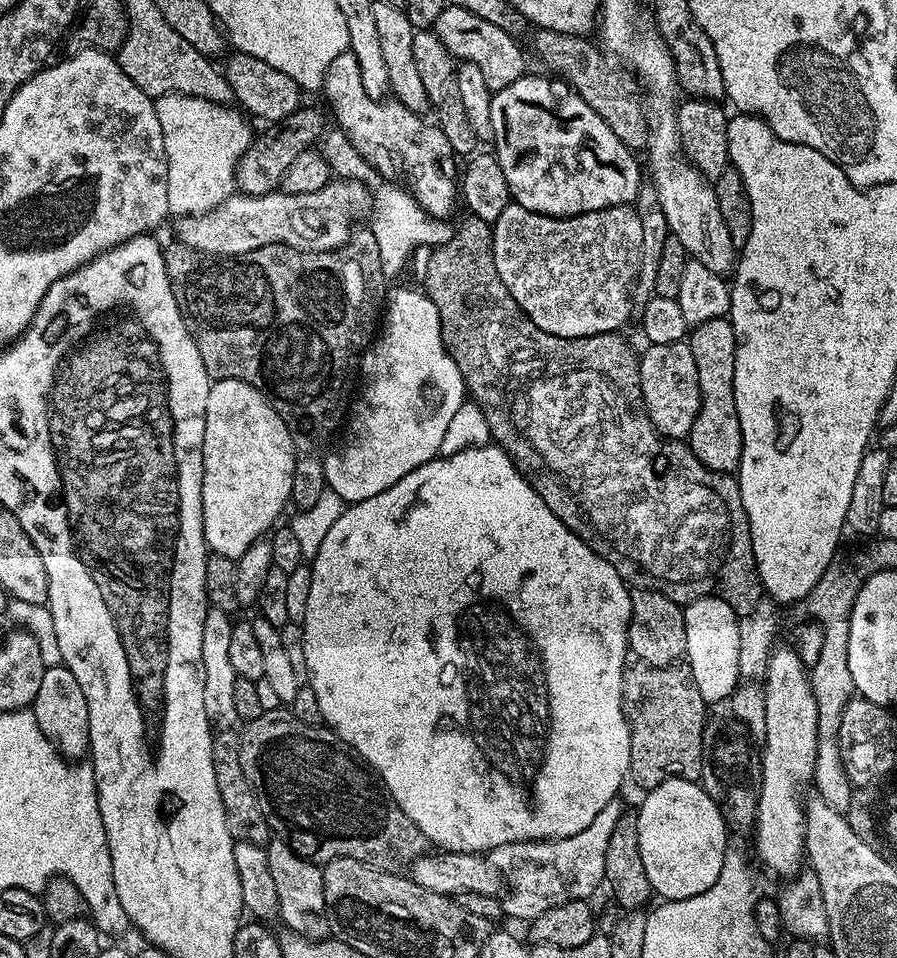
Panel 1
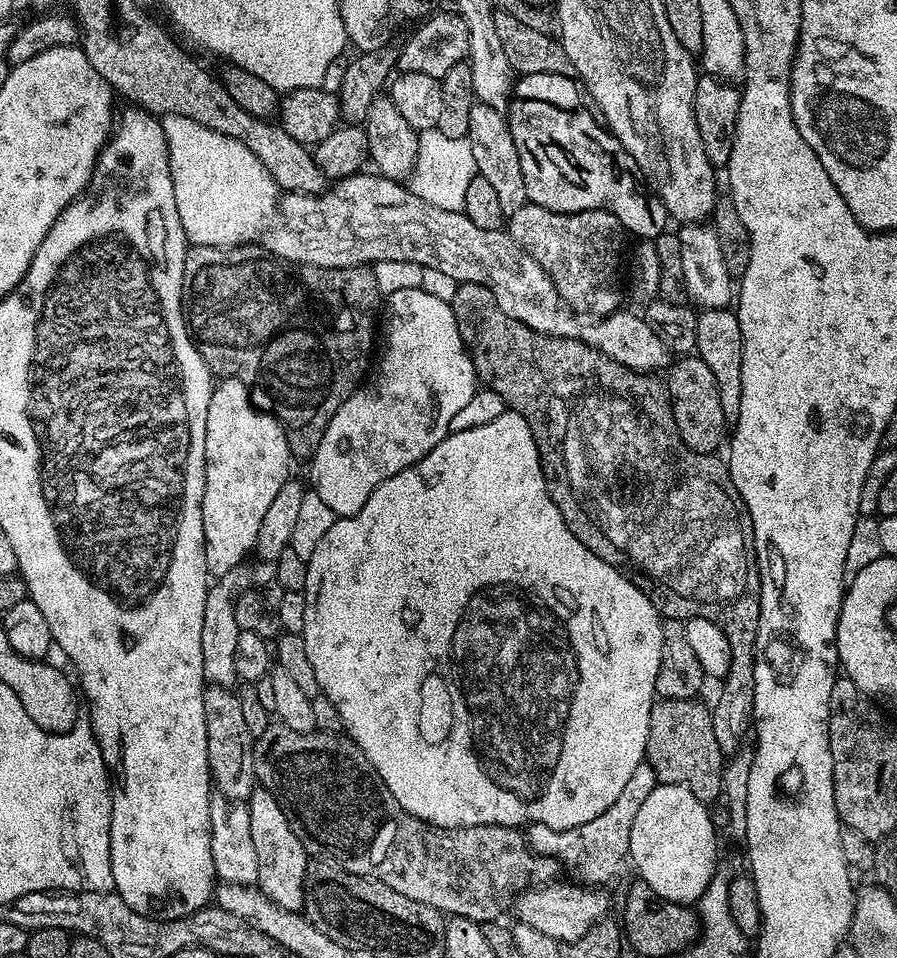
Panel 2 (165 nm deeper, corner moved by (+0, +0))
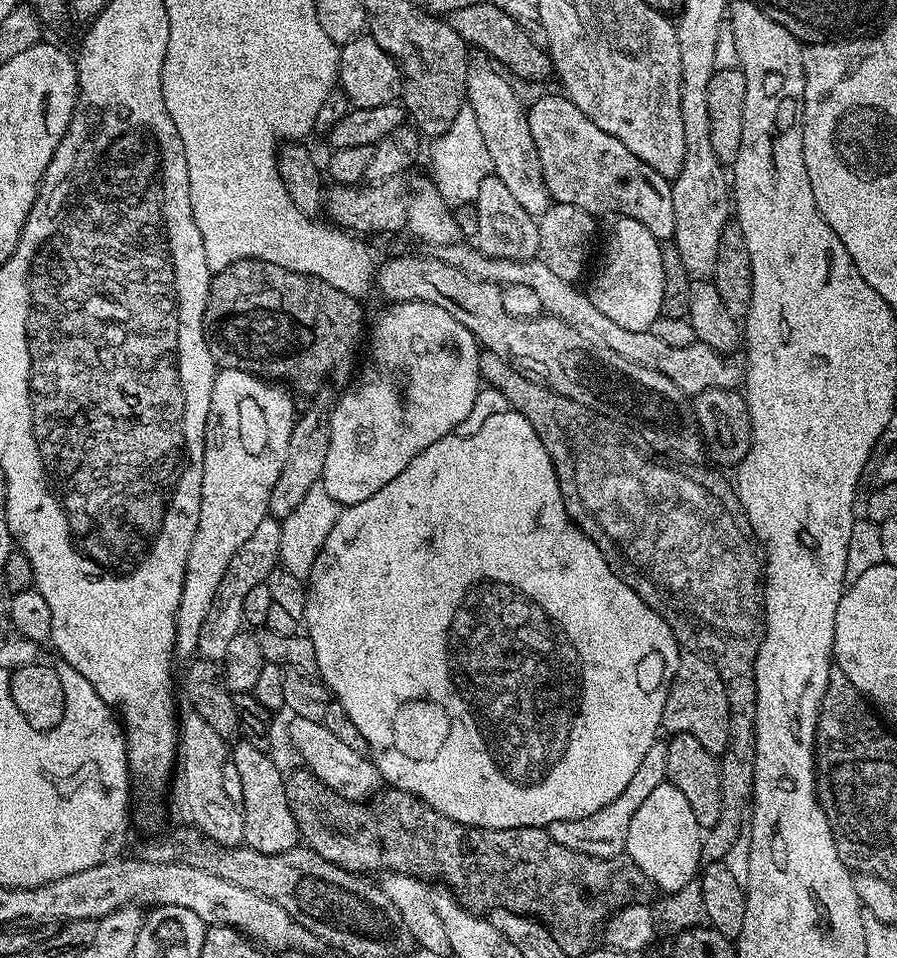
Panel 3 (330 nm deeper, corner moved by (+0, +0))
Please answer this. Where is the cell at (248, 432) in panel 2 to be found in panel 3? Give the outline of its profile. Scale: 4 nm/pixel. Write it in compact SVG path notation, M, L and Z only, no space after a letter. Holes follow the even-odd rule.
M237 368L217 371L214 378L208 411L208 429L204 431L198 530L190 546L190 558L186 558L186 578L182 582L182 598L176 611L174 656L177 661L188 662L197 655L198 630L202 630L202 622L206 622L210 602L214 602L214 594L218 594L218 585L222 582L222 574L226 574L226 566L230 566L230 558L238 554L238 546L242 546L242 542L250 538L250 533L258 527L258 522L262 522L270 514L270 490L274 490L274 482L278 482L278 474L282 474L282 466L286 466L292 425L298 415L298 407L296 408L288 392L291 391L279 383L251 376Z

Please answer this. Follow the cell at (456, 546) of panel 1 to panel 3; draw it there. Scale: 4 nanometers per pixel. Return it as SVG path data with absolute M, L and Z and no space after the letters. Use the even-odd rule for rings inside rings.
M509 410L506 414L497 414L496 417L489 418L482 426L482 430L478 430L478 434L469 436L453 434L442 437L438 442L434 442L434 446L426 446L426 450L422 450L422 454L418 454L418 458L414 458L414 462L410 462L410 466L406 466L406 470L402 470L398 478L386 482L386 486L382 486L378 494L370 494L366 502L347 505L341 511L338 522L334 522L334 530L330 530L330 535L326 538L314 562L312 573L308 575L306 587L308 601L303 623L308 624L306 634L314 642L315 671L319 679L328 687L335 703L341 704L346 714L350 714L350 722L358 726L362 738L366 738L370 759L380 772L381 781L385 785L393 784L391 786L393 789L408 792L424 800L443 816L449 816L475 828L544 828L550 822L586 818L586 814L594 814L594 810L602 810L602 806L614 802L614 798L618 798L618 794L622 794L626 786L630 786L630 778L634 778L642 758L646 758L646 750L650 750L650 746L657 743L656 731L658 733L661 731L662 710L666 706L668 691L682 655L680 643L676 641L676 635L672 633L672 628L665 620L650 606L646 606L646 602L638 598L636 591L626 586L626 582L614 574L614 570L607 565L606 558L602 558L598 546L594 546L590 537L570 519L550 454L546 454L546 446L542 446L534 426L530 426L530 422L522 414Z

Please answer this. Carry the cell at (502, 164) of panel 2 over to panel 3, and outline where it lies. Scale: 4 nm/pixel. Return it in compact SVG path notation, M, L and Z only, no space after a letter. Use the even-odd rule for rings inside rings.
M489 174L482 180L478 198L474 203L478 214L478 230L474 242L484 256L497 260L532 260L539 255L541 246L539 221L527 214L497 176Z

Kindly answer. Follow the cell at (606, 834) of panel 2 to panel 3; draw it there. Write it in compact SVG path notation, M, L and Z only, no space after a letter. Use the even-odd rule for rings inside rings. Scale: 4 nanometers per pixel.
M657 742L646 750L646 758L642 758L642 763L634 773L634 778L630 778L630 786L614 802L602 806L602 810L594 810L594 814L586 814L586 818L574 818L573 820L563 820L562 822L550 822L546 830L558 846L566 846L566 850L574 850L582 854L590 854L605 860L611 856L621 855L626 849L626 838L630 834L630 818L634 818L634 810L650 798L653 790L658 790L658 786L665 783L668 771L666 770L666 754L668 753L667 743Z

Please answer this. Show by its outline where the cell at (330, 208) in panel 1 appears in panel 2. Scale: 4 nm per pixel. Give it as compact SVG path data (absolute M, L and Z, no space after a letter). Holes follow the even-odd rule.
M361 170L355 176L348 176L345 180L335 181L327 190L313 194L311 192L284 192L278 200L278 219L263 233L262 244L272 255L289 260L292 264L309 264L310 266L318 266L319 268L358 268L361 266L375 266L378 262L414 262L421 264L425 270L432 268L436 272L441 272L444 276L456 280L460 284L481 284L486 286L486 290L490 290L490 294L494 294L494 298L498 302L498 306L502 310L502 314L506 314L510 318L514 318L518 322L522 322L527 328L532 328L536 332L541 332L547 336L565 336L571 340L580 340L584 344L588 344L594 350L598 350L602 354L606 354L610 358L614 358L619 364L624 364L628 368L632 368L635 372L646 372L649 374L659 373L661 370L667 369L670 364L670 353L666 346L662 346L662 342L658 339L658 334L654 334L654 330L650 330L650 326L644 320L643 315L632 312L624 312L625 310L617 310L608 313L603 318L593 319L593 324L588 320L583 320L580 316L575 316L572 312L564 309L562 301L562 293L554 286L552 280L539 262L530 254L526 254L524 248L519 248L513 236L509 236L504 230L482 230L482 226L474 226L474 222L470 222L470 218L466 218L463 212L451 212L450 210L438 210L438 206L430 206L430 202L426 202L422 198L418 198L409 190L401 181L391 180L379 174L373 174L371 171Z

